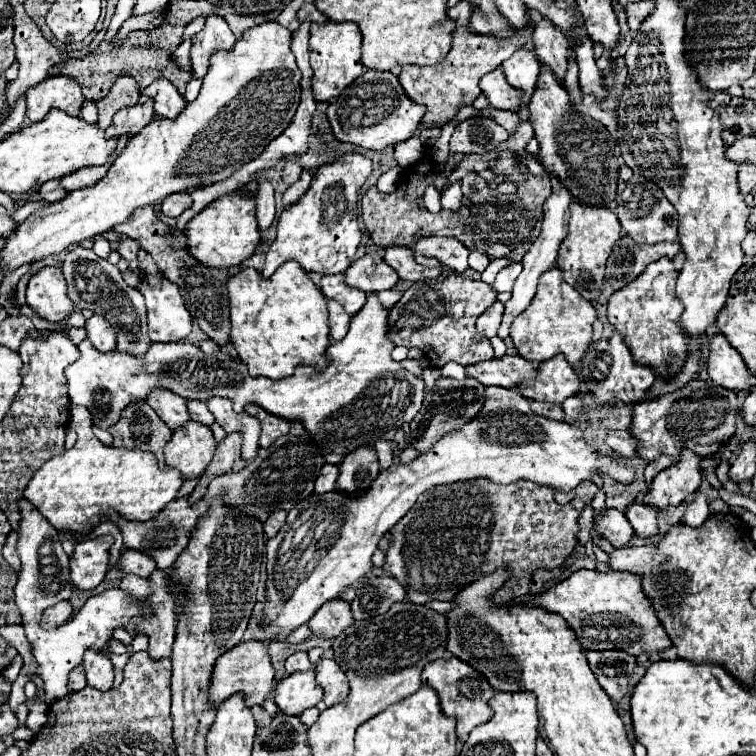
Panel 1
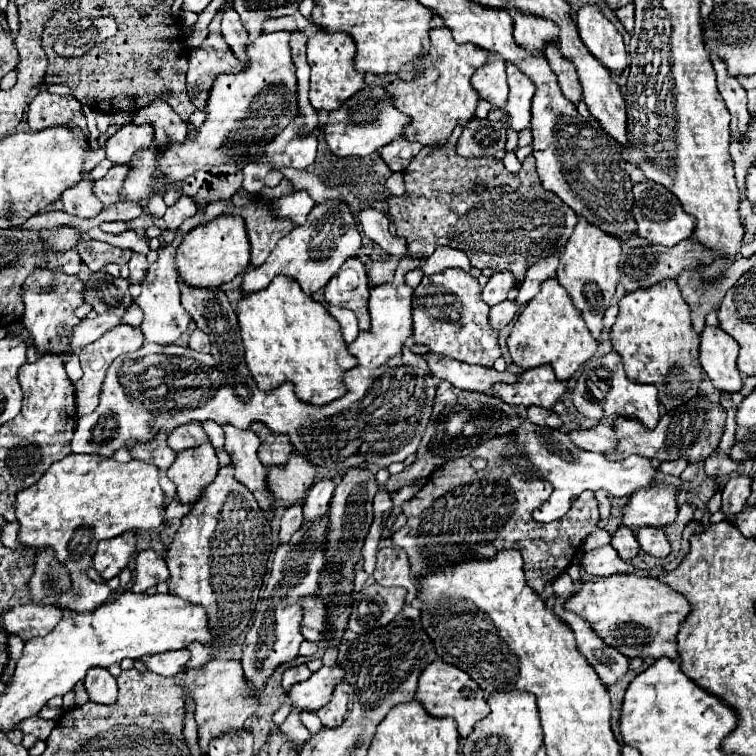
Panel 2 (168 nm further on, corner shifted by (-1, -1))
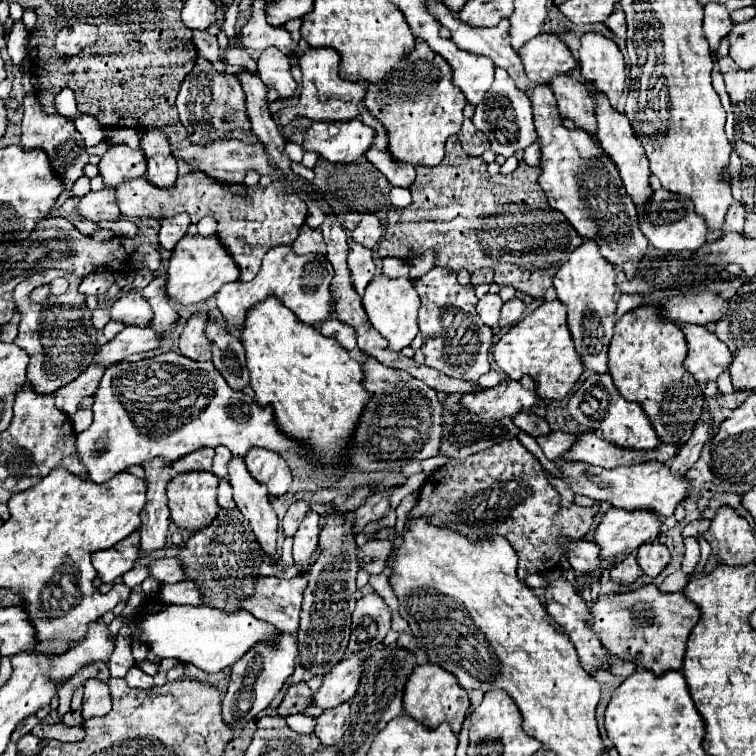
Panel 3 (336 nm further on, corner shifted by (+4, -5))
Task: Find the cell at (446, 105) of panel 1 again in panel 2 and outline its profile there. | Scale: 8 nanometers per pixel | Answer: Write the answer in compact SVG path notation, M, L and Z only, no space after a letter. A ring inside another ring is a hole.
M449 28L431 30L431 50L427 60L421 64L421 76L415 80L401 80L399 76L385 76L383 84L391 90L397 108L411 116L411 126L405 130L407 140L417 140L421 144L445 144L457 124L465 124L473 118L479 94L471 88L471 76L487 64L487 50L475 44L457 44L451 38Z

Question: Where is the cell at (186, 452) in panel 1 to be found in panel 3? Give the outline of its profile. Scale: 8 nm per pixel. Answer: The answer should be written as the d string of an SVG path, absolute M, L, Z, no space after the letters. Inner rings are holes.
M182 474L168 484L172 522L188 532L210 526L218 516L218 478L214 474Z

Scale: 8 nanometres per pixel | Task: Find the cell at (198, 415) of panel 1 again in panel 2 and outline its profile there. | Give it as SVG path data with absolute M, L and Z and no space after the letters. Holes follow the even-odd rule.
M209 420L209 422L203 422L203 430L205 430L205 434L209 436L209 440L211 440L211 444L215 446L215 450L221 450L223 444L225 444L223 428L221 428L217 422Z

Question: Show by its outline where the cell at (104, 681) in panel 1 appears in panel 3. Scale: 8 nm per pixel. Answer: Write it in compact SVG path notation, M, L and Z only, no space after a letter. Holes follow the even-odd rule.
M88 680L84 684L84 704L82 704L82 718L94 718L94 716L106 716L112 710L110 690L106 682L100 680Z

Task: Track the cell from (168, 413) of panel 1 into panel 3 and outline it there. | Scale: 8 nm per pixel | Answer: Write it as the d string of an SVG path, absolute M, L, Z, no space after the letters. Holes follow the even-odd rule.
M206 448L206 450L198 450L194 454L188 454L186 458L180 458L178 462L174 462L174 472L176 474L184 474L184 472L212 472L212 460L214 460L214 450Z

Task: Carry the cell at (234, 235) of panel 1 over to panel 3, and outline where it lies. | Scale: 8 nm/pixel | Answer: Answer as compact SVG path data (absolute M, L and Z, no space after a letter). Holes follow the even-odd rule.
M184 236L168 260L166 294L180 304L198 304L212 298L220 286L238 278L240 270L234 266L234 260L230 260L230 254L226 254L226 248L220 246L216 236Z

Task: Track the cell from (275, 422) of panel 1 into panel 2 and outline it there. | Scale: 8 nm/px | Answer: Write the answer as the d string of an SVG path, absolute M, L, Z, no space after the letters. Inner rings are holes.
M253 422L251 430L261 436L259 460L263 462L263 466L275 466L275 464L287 462L289 454L293 452L293 446L287 434L273 434L263 422Z

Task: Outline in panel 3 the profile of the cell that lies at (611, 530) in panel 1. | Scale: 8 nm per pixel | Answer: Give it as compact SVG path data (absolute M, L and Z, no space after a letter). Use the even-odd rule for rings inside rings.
M634 556L624 558L624 562L620 562L618 566L614 566L614 568L610 570L612 580L614 580L616 584L624 584L624 586L636 582L636 578L638 578L640 574L642 574L642 570L640 570L640 566L638 566L638 562L636 562Z

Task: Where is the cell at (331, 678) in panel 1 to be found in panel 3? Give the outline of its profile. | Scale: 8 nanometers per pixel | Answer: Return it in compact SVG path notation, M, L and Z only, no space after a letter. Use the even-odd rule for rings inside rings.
M348 702L342 706L336 706L332 710L324 710L324 714L318 718L318 724L314 730L314 734L320 738L322 746L334 746L342 738L342 734L350 726L348 716L350 716Z

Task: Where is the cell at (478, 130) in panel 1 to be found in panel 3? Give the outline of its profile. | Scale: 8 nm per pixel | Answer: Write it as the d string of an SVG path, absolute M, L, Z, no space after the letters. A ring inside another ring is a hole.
M464 118L464 124L462 124L460 132L458 132L458 138L462 142L462 148L470 156L482 156L490 148L488 138L474 128L474 124L472 124L470 118Z

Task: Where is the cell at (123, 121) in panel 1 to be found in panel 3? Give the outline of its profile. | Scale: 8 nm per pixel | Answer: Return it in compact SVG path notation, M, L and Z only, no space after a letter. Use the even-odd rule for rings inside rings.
M114 146L102 156L98 168L100 168L100 176L104 178L104 184L108 188L116 188L122 182L144 176L146 158L142 156L140 148L130 150L128 146Z

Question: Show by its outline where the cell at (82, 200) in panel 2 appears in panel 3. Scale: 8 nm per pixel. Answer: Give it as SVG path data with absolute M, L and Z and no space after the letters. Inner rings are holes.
M104 188L100 192L88 192L86 196L82 196L78 210L86 220L94 220L94 222L100 222L100 220L114 222L120 218L116 192L112 188Z

